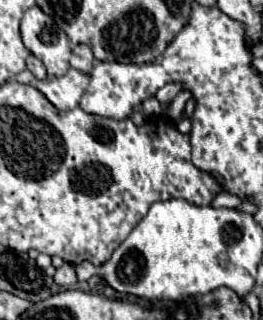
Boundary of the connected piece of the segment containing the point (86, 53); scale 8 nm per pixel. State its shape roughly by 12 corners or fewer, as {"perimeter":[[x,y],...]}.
{"perimeter":[[74,45],[70,67],[90,73],[94,63],[88,45]]}

